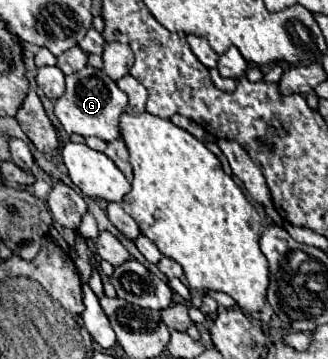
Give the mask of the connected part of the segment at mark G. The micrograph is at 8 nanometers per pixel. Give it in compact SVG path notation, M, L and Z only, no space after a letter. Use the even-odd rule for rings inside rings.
M87 65L85 69L67 75L67 89L65 95L55 103L55 115L69 135L71 133L79 133L83 137L95 135L109 143L121 137L119 117L123 115L125 107L127 107L127 95L117 87L117 83L105 71Z

